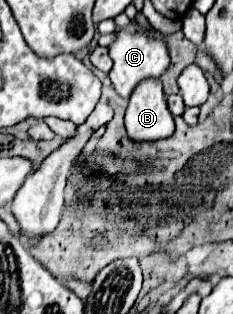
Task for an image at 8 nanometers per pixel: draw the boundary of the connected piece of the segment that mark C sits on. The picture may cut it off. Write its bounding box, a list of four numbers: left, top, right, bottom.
[110,30,170,100]

